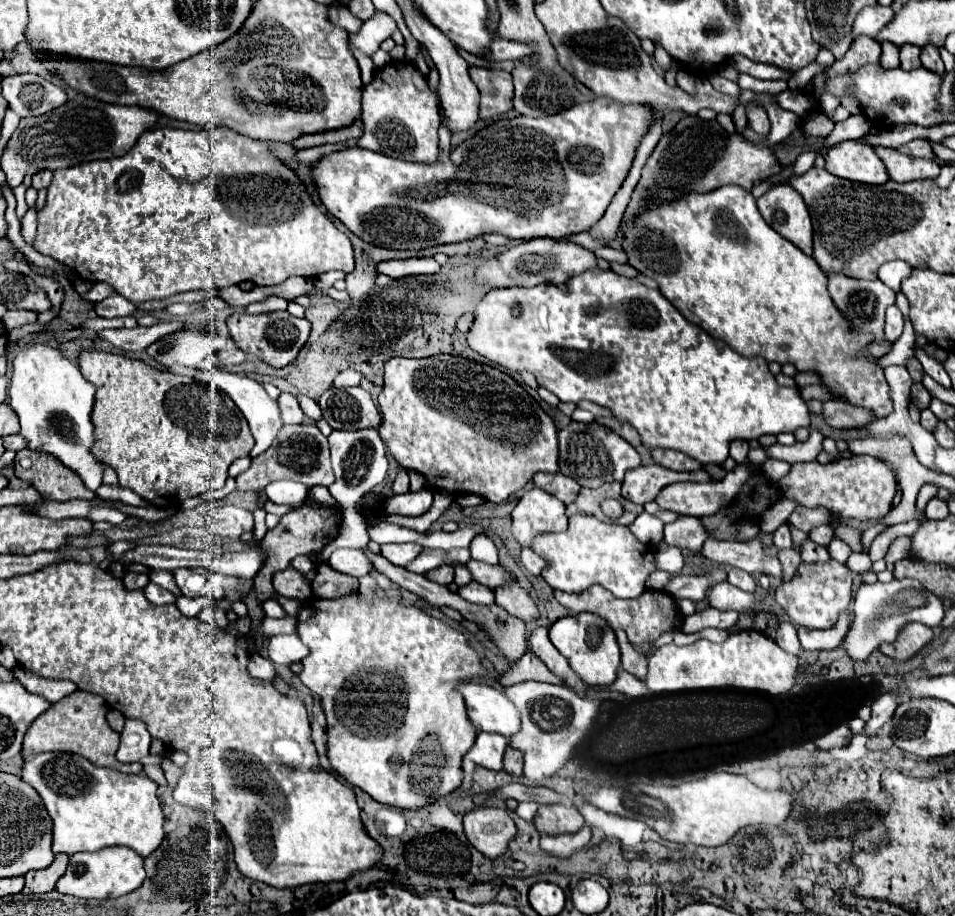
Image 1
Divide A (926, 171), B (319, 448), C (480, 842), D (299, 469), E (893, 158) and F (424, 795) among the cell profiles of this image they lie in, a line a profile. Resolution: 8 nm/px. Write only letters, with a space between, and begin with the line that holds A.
A E
B D
C
F

